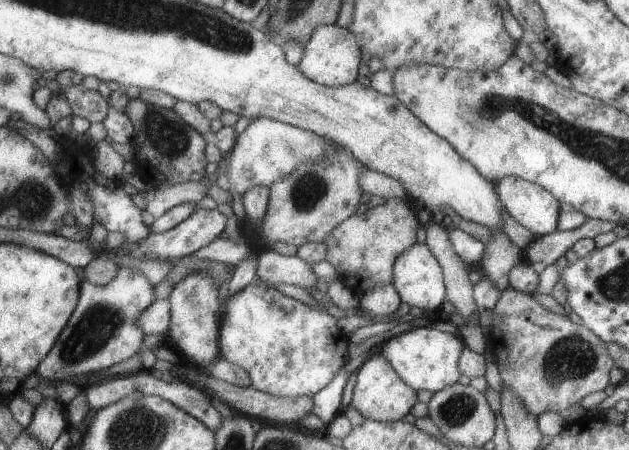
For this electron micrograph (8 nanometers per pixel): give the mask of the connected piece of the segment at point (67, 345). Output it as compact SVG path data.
M118 266L116 275L104 285L81 280L78 299L55 344L38 364L36 374L44 381L63 381L131 358L143 349L144 332L138 325L140 314L154 301L153 285L134 268Z

